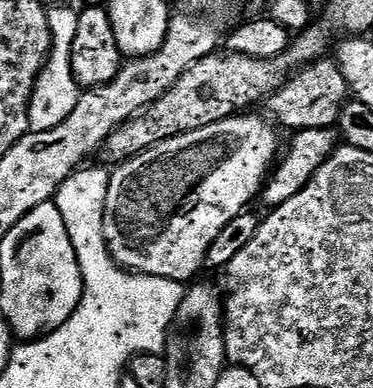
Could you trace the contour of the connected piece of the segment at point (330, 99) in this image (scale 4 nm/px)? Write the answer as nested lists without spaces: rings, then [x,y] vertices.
[[[324,57],[296,72],[285,86],[276,91],[267,101],[271,116],[282,125],[298,131],[309,128],[327,128],[338,124],[340,109],[348,100],[350,87],[341,73],[336,60]]]

